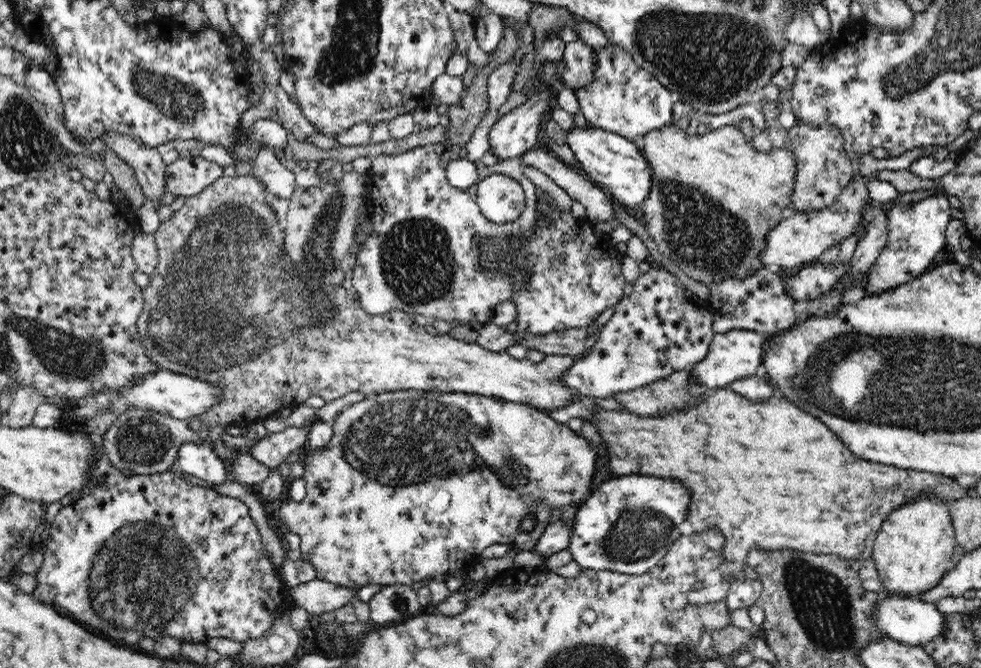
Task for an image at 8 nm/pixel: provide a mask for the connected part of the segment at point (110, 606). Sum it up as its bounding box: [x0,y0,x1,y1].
[31,454,296,646]

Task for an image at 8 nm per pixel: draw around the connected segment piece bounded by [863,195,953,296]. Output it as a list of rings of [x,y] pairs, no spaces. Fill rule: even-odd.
[[[931,195],[916,203],[912,201],[912,203],[908,202],[908,204],[894,204],[894,206],[888,210],[883,210],[882,204],[880,204],[876,207],[876,210],[882,212],[887,220],[887,244],[868,272],[868,280],[866,280],[863,289],[863,294],[865,296],[878,296],[878,294],[884,294],[885,291],[890,291],[894,288],[898,288],[898,286],[908,284],[908,282],[924,274],[928,266],[932,264],[934,256],[946,247],[945,232],[948,223],[953,220],[948,198],[944,195]]]

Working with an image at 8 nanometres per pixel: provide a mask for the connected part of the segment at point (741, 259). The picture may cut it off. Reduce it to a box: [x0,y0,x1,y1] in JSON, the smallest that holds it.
[636,123,797,287]

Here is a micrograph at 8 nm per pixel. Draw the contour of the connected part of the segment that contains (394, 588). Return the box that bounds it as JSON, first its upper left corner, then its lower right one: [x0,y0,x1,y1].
[369,583,420,624]

